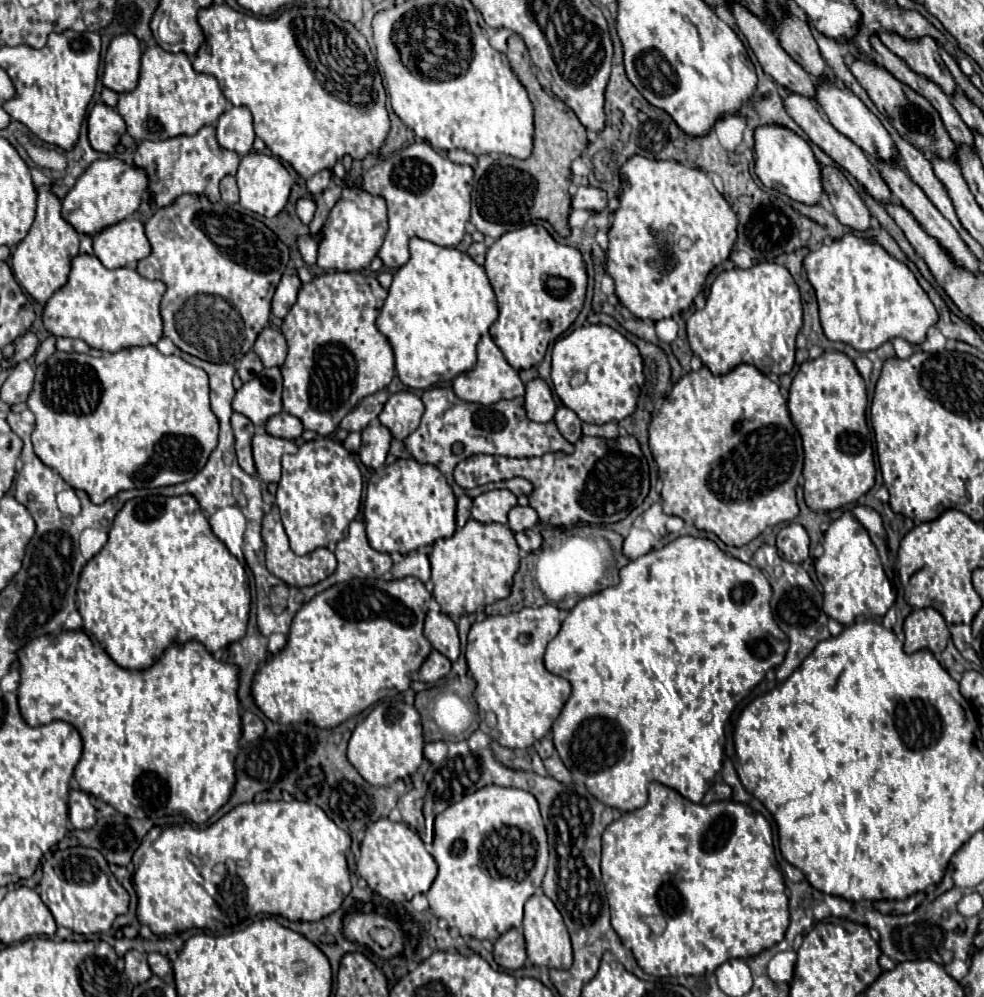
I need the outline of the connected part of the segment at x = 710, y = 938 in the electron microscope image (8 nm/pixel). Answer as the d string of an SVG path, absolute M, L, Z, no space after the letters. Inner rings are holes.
M659 782L649 784L649 802L633 812L625 812L617 822L611 822L605 832L603 832L603 858L601 858L601 872L603 872L603 882L607 890L607 902L611 908L611 926L619 934L621 942L625 948L629 948L637 960L637 964L643 968L643 972L653 974L653 976L697 976L703 972L715 972L723 962L735 958L751 958L777 942L783 940L785 930L789 926L789 898L785 894L785 876L777 866L775 860L775 848L773 848L773 832L769 822L765 820L763 814L755 812L747 804L739 802L713 802L713 804L695 804L673 788L667 788ZM651 916L661 916L665 918L665 930L663 934L655 934L645 918Z

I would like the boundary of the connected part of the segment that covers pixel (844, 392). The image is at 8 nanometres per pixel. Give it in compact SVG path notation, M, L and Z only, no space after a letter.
M825 352L815 360L803 362L797 376L793 378L787 404L789 404L793 422L801 432L803 448L805 448L805 466L803 466L805 486L803 488L805 488L807 506L813 512L829 512L857 502L875 484L875 460L873 460L871 432L867 428L867 418L865 418L867 388L853 360L843 352Z

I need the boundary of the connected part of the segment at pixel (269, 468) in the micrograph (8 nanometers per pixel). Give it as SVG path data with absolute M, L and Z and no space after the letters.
M257 430L257 434L253 436L253 458L255 458L255 468L257 468L257 474L263 482L279 482L279 476L281 476L281 456L289 452L289 454L295 454L297 452L297 444L291 442L291 440L285 440L285 438L277 438L277 436L271 436L269 432L265 430Z

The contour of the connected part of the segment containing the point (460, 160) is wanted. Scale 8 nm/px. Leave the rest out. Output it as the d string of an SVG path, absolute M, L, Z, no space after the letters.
M451 150L447 156L457 164L467 164L467 166L473 166L473 168L477 166L477 158L467 150Z

